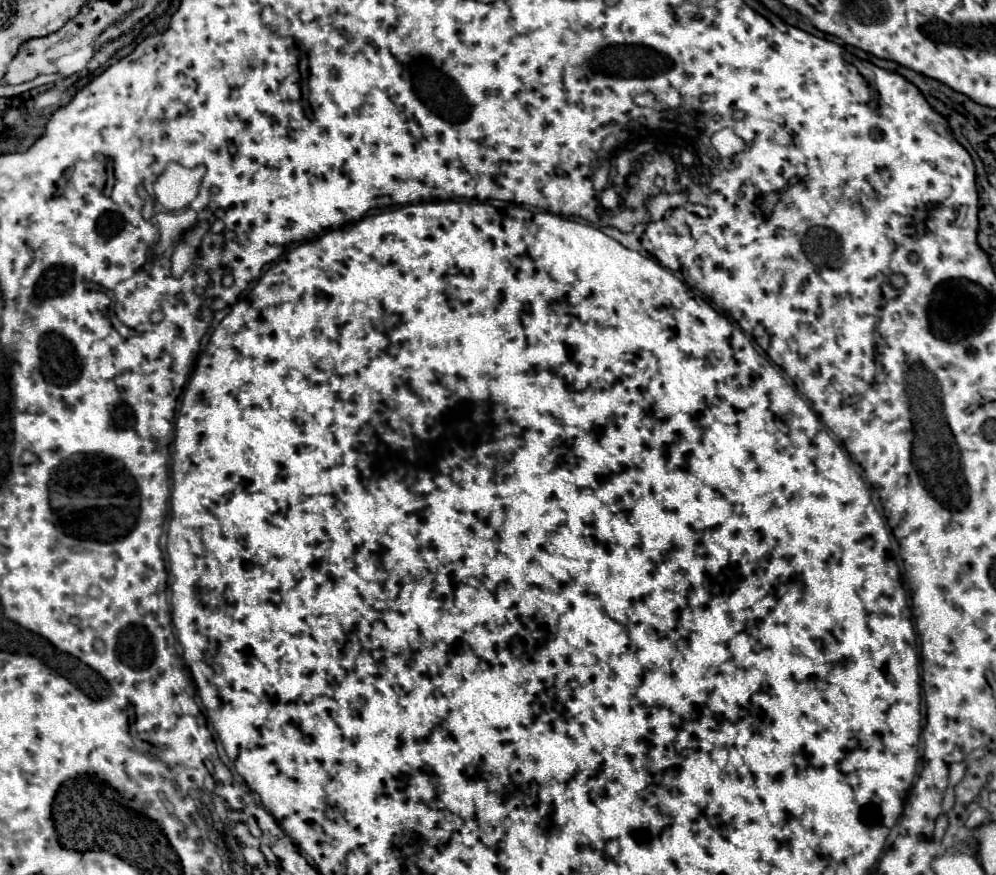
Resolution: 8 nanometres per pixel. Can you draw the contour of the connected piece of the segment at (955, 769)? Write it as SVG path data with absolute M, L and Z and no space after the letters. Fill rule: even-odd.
M966 761L952 764L950 766L949 787L954 787L955 785L957 785L964 778L966 770Z

